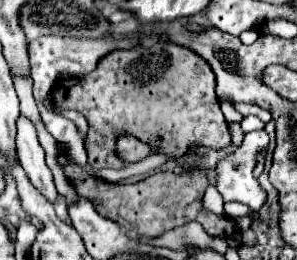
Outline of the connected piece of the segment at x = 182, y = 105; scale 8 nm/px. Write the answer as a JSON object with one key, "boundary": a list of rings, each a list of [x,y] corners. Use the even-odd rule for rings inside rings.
{"boundary":[[[147,42],[131,50],[113,50],[97,64],[93,72],[81,78],[57,80],[53,86],[53,100],[59,108],[77,110],[87,118],[89,132],[85,134],[83,144],[93,168],[121,168],[125,164],[115,154],[115,140],[121,130],[137,136],[139,140],[151,144],[159,154],[169,154],[171,158],[179,158],[179,154],[183,156],[193,142],[213,150],[231,146],[229,126],[215,96],[213,70],[193,50],[173,42]]]}

